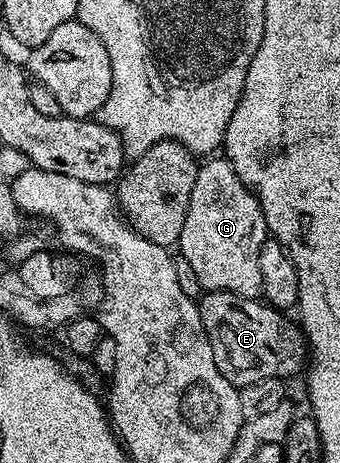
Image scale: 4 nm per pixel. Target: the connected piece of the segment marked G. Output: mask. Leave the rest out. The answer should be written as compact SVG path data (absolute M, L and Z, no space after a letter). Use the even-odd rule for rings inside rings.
M218 158L207 159L198 169L176 248L192 266L192 274L200 278L203 290L254 298L262 291L260 250L268 238L264 210L248 186L240 182L229 160L214 159Z

